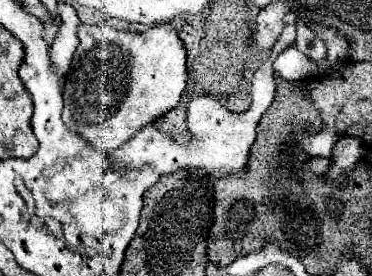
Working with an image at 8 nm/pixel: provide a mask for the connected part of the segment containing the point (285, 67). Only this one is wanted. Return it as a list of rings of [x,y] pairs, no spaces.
[[[294,45],[282,51],[274,61],[274,75],[286,79],[286,81],[300,81],[310,75],[316,75],[318,67],[312,63],[302,51],[298,51]]]

